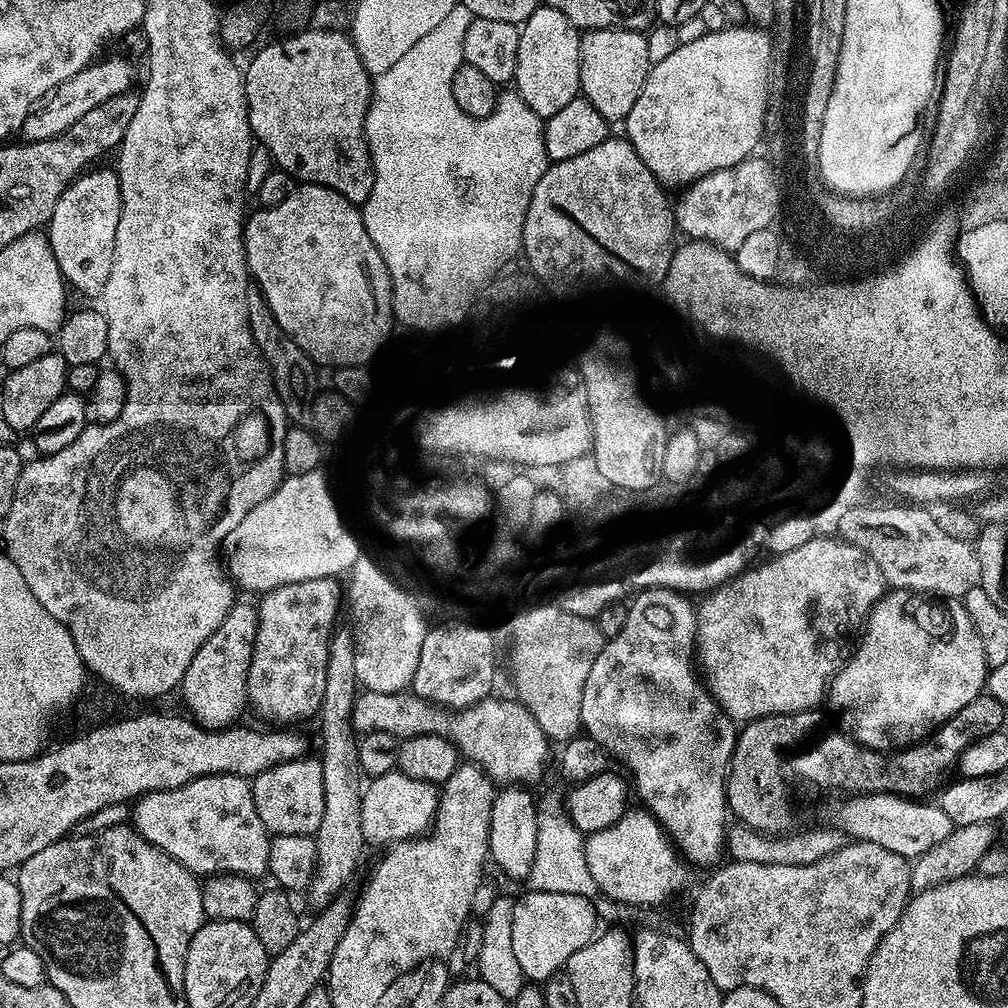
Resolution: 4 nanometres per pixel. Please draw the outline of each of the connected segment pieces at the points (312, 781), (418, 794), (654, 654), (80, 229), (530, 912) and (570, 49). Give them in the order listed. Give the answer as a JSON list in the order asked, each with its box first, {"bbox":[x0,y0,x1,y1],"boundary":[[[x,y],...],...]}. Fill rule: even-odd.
[{"bbox":[251,759,326,837],"boundary":[[[308,759],[279,764],[251,777],[252,797],[258,818],[262,818],[262,826],[266,826],[272,836],[302,834],[315,837],[318,826],[322,826],[322,806],[326,806],[326,793],[322,791],[322,766],[319,759]]]},{"bbox":[360,770,439,846],"boundary":[[[398,770],[382,774],[382,778],[368,780],[360,798],[360,821],[365,841],[369,845],[391,846],[402,840],[414,840],[425,835],[436,819],[439,802],[437,785],[418,782]]]},{"bbox":[581,602,738,868],"boundary":[[[672,602],[676,604],[648,604],[645,608],[640,608],[637,610],[633,616],[629,615],[627,619],[625,619],[624,625],[622,626],[622,630],[618,633],[618,635],[611,637],[607,641],[606,646],[604,646],[597,657],[597,660],[593,662],[593,669],[590,670],[590,674],[588,679],[586,680],[585,690],[582,691],[582,704],[581,704],[581,729],[586,733],[587,739],[594,741],[599,748],[604,749],[605,752],[608,753],[609,757],[613,761],[616,760],[618,763],[621,764],[622,767],[625,768],[623,771],[627,773],[630,777],[632,775],[631,783],[634,785],[636,783],[636,788],[640,791],[640,800],[639,803],[643,805],[647,811],[651,812],[653,816],[656,817],[657,820],[660,821],[661,826],[664,828],[664,831],[668,833],[669,840],[672,841],[673,844],[676,845],[676,851],[680,853],[681,856],[684,857],[685,861],[689,865],[695,866],[697,864],[698,867],[704,868],[707,864],[712,864],[711,866],[716,866],[721,863],[722,857],[725,855],[726,852],[726,829],[729,827],[730,824],[730,813],[728,811],[728,798],[727,798],[727,790],[728,790],[728,767],[732,765],[732,755],[734,754],[734,750],[736,749],[736,737],[738,735],[738,728],[737,725],[730,719],[728,715],[724,713],[722,709],[718,706],[718,702],[715,700],[713,696],[708,693],[707,687],[702,683],[701,677],[698,675],[698,664],[697,661],[694,659],[696,656],[696,626],[698,623],[698,616],[697,613],[694,611],[692,612],[692,608],[690,605],[691,603],[688,602]]]},{"bbox":[46,167,122,297],"boundary":[[[100,167],[81,172],[68,185],[57,198],[54,214],[46,225],[46,235],[65,285],[77,288],[84,296],[96,297],[103,293],[106,278],[110,278],[114,263],[114,234],[118,234],[118,218],[122,210],[119,171],[115,167]]]},{"bbox":[512,890,598,984],"boundary":[[[533,890],[526,892],[513,901],[512,947],[525,979],[540,984],[555,977],[572,954],[595,939],[598,917],[589,897]]]},{"bbox":[514,6,581,118],"boundary":[[[538,6],[530,18],[526,18],[523,24],[519,25],[520,37],[518,38],[518,66],[514,77],[515,91],[520,97],[538,114],[541,118],[553,116],[566,106],[566,102],[577,99],[581,95],[580,90],[580,38],[581,29],[566,18],[556,8]]]}]

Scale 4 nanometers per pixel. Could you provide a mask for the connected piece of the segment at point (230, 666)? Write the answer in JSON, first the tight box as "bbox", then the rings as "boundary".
{"bbox":[179,603,256,730],"boundary":[[[233,603],[231,610],[222,618],[222,624],[202,646],[198,654],[186,666],[184,680],[179,691],[184,692],[187,715],[202,728],[223,730],[231,728],[243,714],[248,704],[248,671],[252,657],[252,643],[256,637],[256,608],[253,605]]]}

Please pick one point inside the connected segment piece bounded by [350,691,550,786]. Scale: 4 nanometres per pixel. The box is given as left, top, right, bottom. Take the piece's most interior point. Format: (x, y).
(503, 739)

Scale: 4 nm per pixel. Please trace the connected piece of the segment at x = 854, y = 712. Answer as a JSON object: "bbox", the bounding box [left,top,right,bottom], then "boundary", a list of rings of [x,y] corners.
{"bbox":[830,591,989,754],"boundary":[[[889,591],[872,607],[872,613],[868,615],[868,623],[862,633],[862,639],[855,649],[854,655],[847,664],[837,673],[830,685],[830,704],[844,715],[843,727],[847,735],[862,745],[863,748],[873,748],[875,752],[885,754],[893,750],[903,750],[911,745],[919,744],[929,734],[936,731],[941,724],[946,723],[966,702],[974,702],[974,698],[985,691],[988,683],[989,666],[986,662],[986,654],[982,650],[982,638],[978,638],[978,630],[974,622],[970,622],[970,614],[966,614],[963,603],[956,598],[940,599],[918,592]]]}

